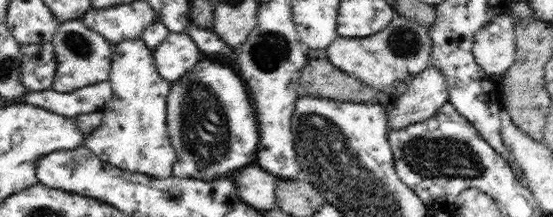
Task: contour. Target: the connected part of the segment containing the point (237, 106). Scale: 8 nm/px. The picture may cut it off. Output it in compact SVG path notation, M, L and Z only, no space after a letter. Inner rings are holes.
M206 56L171 84L166 126L177 154L171 174L178 178L231 179L234 172L257 160L260 133L253 102L236 67L221 59Z

